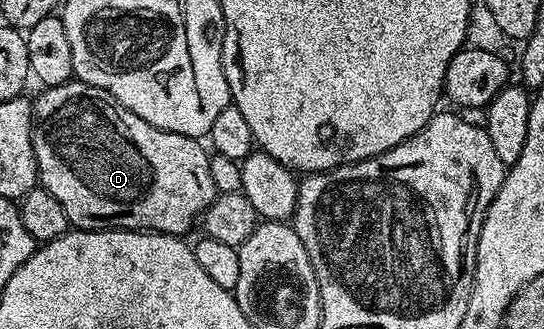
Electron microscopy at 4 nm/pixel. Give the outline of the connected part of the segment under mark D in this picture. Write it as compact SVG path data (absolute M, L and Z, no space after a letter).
M71 78L66 84L42 88L38 101L33 101L34 137L38 184L64 206L68 222L83 232L101 232L111 228L163 232L185 237L190 227L218 195L212 180L211 153L201 139L172 134L144 122L140 114L132 114L112 94L91 84Z

